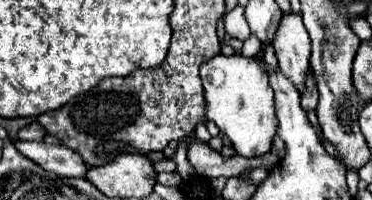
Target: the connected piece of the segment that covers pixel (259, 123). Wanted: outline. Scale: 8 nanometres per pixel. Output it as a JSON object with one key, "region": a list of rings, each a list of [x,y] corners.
{"region":[[[215,55],[209,63],[201,67],[201,79],[205,89],[205,119],[213,121],[223,135],[227,135],[241,157],[259,157],[271,151],[273,137],[277,135],[277,117],[275,117],[275,99],[269,85],[267,71],[253,57],[223,57]]]}

